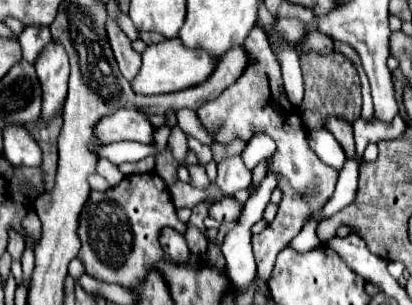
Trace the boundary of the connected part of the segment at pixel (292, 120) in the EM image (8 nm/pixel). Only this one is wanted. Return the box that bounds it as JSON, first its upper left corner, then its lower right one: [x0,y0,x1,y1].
[197,27,339,281]

